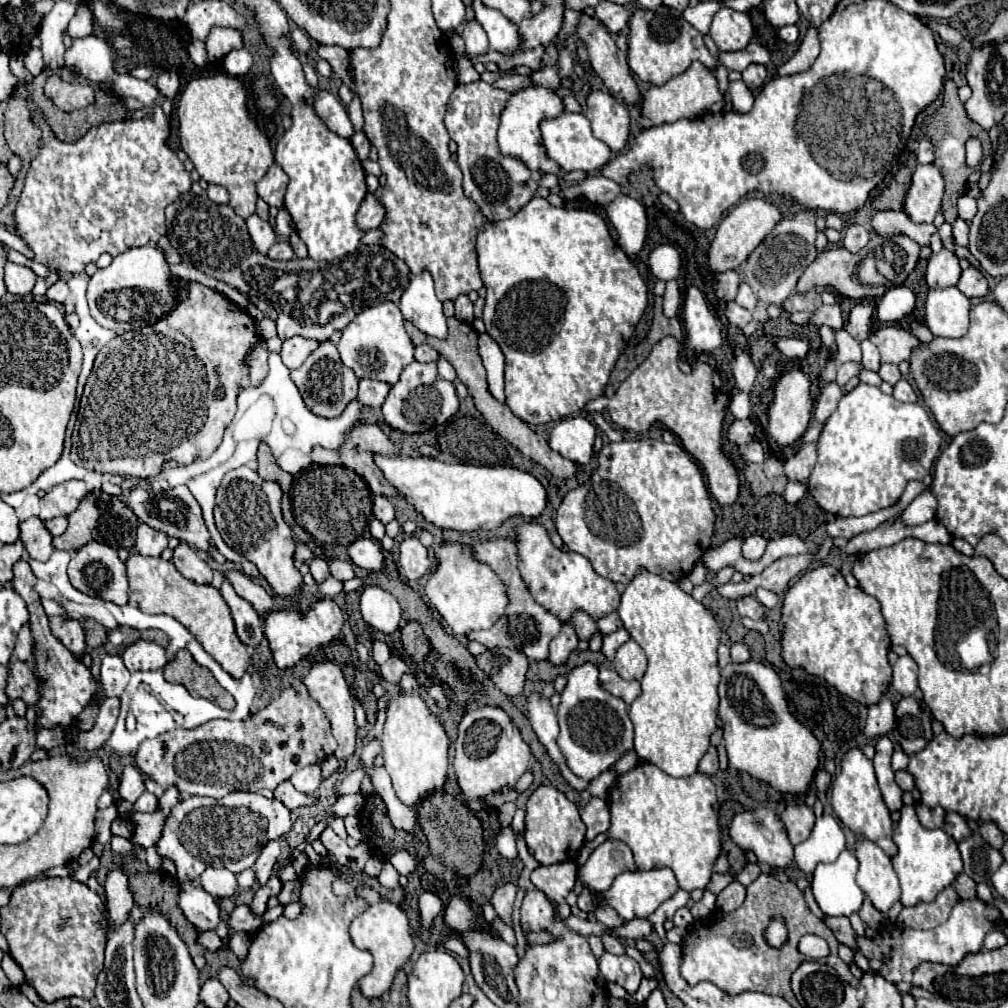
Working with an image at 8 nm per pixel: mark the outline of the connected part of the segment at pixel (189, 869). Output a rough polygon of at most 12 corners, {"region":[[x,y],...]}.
{"region":[[234,791],[188,797],[166,819],[158,855],[178,881],[218,861],[254,865],[290,831],[278,799]]}

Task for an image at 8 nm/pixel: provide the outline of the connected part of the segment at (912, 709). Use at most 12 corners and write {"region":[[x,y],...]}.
{"region":[[916,697],[896,705],[892,737],[904,753],[932,739],[932,717]]}

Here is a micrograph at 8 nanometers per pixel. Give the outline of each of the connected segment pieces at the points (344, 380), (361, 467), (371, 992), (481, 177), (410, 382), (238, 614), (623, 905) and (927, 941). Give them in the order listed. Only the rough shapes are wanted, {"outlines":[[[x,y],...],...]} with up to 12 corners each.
{"outlines":[[[328,339],[292,373],[316,415],[356,399],[358,377]],[[378,425],[348,429],[338,451],[314,447],[318,465],[354,469],[374,495],[398,495],[372,453],[396,455]],[[390,901],[350,925],[354,945],[374,955],[358,981],[368,999],[390,989],[414,951],[406,913]],[[460,83],[444,119],[464,193],[488,221],[522,211],[544,171],[500,153],[510,91]],[[410,363],[384,405],[384,423],[426,433],[460,407],[436,363]],[[226,581],[222,597],[230,607],[240,641],[260,645],[262,619]],[[670,869],[628,871],[598,895],[626,921],[678,891]],[[958,901],[928,931],[856,935],[870,967],[896,985],[924,961],[958,965],[1002,917]]]}

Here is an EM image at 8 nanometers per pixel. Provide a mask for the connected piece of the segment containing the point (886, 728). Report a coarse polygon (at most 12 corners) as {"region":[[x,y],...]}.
{"region":[[882,695],[868,707],[866,737],[884,737],[894,727],[894,705]]}

